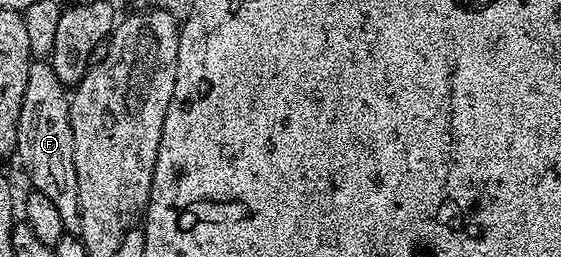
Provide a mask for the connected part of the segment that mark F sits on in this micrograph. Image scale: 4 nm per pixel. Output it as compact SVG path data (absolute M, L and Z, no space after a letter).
M31 61L28 84L24 88L24 104L20 104L18 149L16 158L22 161L30 186L38 190L60 211L67 234L80 235L80 192L76 184L74 141L70 123L70 94L49 61Z

